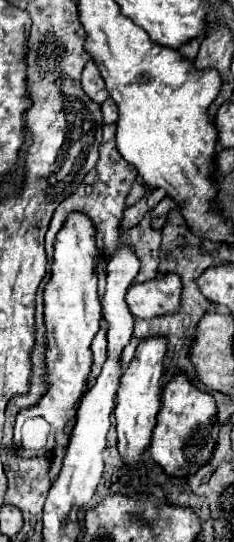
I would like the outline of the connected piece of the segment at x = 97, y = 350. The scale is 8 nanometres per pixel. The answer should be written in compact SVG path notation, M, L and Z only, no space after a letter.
M101 326L101 330L95 334L93 338L93 344L91 344L91 350L93 350L93 370L91 370L91 384L93 380L99 376L101 368L103 368L103 360L107 358L107 326Z

